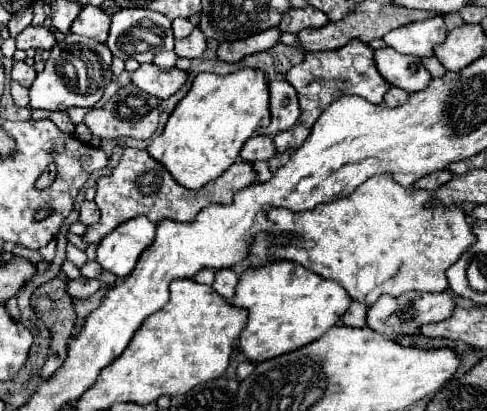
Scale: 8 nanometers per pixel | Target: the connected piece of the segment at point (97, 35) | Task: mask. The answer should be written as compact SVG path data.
M85 6L81 14L75 18L71 32L93 38L97 42L105 42L105 34L109 32L109 16L101 8Z

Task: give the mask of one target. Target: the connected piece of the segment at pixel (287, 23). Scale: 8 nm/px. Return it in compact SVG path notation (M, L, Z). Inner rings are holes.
M303 6L303 8L291 8L289 12L285 12L285 16L281 18L279 30L297 34L305 28L321 28L327 22L329 22L329 18L325 18L325 14L321 14L321 10L317 10L313 6Z

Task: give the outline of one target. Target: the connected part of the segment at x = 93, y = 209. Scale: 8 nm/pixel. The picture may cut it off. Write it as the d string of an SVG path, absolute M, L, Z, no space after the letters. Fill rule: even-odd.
M83 202L81 204L81 212L79 212L79 222L83 222L83 224L93 224L93 222L97 222L97 218L99 218L99 210L97 210L97 204L95 202Z

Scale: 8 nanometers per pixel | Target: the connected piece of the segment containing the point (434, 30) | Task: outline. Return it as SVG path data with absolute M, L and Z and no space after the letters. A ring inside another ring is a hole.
M435 16L395 28L387 32L383 40L389 48L395 48L401 54L425 58L425 56L433 56L433 48L445 42L445 36L447 36L447 28L443 18Z

